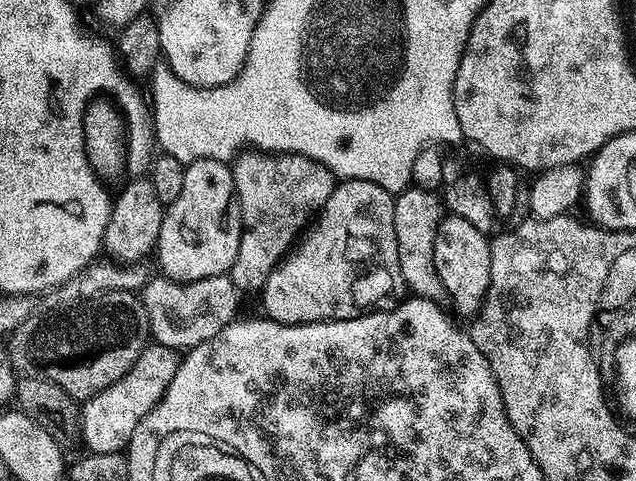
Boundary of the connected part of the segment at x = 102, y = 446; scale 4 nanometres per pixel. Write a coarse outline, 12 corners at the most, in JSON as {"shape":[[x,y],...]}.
{"shape":[[146,345],[81,406],[80,441],[120,454],[163,400],[181,358]]}

